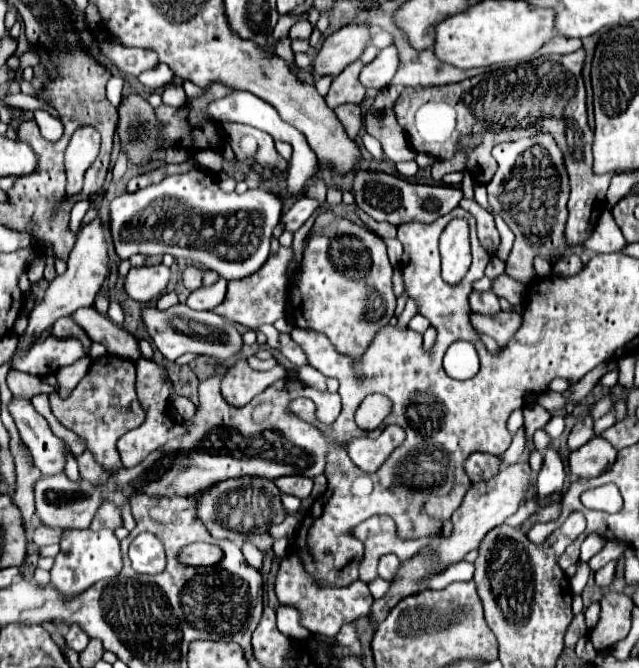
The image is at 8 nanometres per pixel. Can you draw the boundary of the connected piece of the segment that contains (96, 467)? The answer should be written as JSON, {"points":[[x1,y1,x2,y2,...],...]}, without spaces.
{"points":[[85,451,83,455,79,455,77,461,79,461,79,473,81,473,81,477,85,477,87,481,91,481,93,485,103,483,103,481,109,479,109,471,105,471,105,467,101,467,89,451]]}

